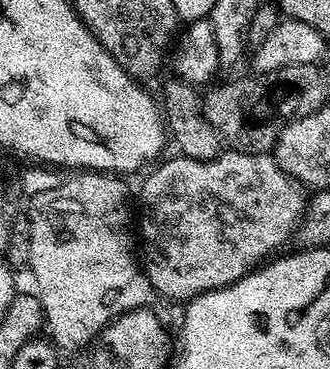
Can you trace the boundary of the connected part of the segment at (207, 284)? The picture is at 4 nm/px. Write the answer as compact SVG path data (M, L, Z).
M237 148L223 149L218 157L210 162L201 162L181 156L173 156L167 160L163 166L158 166L146 178L146 183L142 186L142 211L136 214L136 230L140 235L140 265L146 278L150 281L151 287L158 290L166 298L182 298L189 300L197 298L198 295L206 293L207 290L223 290L226 286L232 285L238 279L255 269L256 264L261 263L267 256L273 255L278 245L286 237L293 235L302 221L302 216L306 212L308 205L308 194L302 184L290 178L278 167L278 162L274 157L266 152L247 152Z

